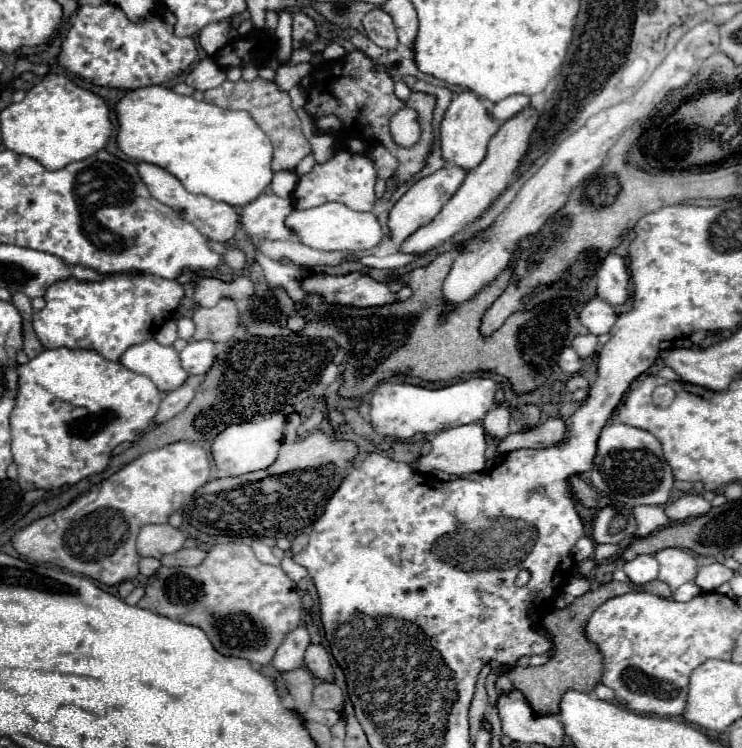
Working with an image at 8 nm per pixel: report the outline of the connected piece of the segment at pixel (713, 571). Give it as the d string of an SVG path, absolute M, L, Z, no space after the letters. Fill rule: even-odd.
M708 564L708 566L702 566L698 570L698 576L694 580L704 592L716 592L722 584L726 584L726 566L724 564Z

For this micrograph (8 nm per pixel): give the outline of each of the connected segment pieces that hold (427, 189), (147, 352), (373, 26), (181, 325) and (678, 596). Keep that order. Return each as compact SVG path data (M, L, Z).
M444 166L440 170L436 170L430 176L420 178L390 210L390 218L388 218L388 228L390 228L390 236L396 244L402 244L402 240L406 240L406 236L410 236L412 232L416 232L420 226L432 222L436 218L436 214L442 210L442 206L456 194L456 190L462 186L466 178L466 170L460 166Z
M154 338L130 346L118 360L124 368L148 376L160 392L172 392L180 388L190 376L182 364L180 356L172 346L162 346Z
M374 8L366 14L364 18L364 30L366 36L382 46L382 48L396 48L398 46L398 38L396 38L396 30L394 30L394 22L392 18L382 10L382 8Z
M180 316L176 318L176 324L178 324L178 336L182 340L190 340L194 334L194 322L188 316Z
M686 582L686 584L682 584L676 592L674 592L674 600L678 600L678 602L688 602L688 600L692 600L694 596L698 596L702 590L694 584L694 582Z

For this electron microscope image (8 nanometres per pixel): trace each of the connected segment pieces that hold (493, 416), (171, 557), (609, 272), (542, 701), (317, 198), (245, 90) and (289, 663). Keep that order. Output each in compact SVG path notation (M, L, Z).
M494 406L494 408L486 414L486 418L484 418L484 422L482 422L486 434L492 436L492 438L498 438L498 440L500 440L500 438L504 436L504 432L508 430L508 424L510 424L510 412L508 412L506 408L502 408L502 406Z
M182 548L174 554L166 554L160 558L164 566L198 566L206 558L206 552L200 548Z
M608 254L598 270L598 296L602 300L618 306L628 300L630 270L624 256Z
M652 580L648 584L634 584L634 582L608 582L608 584L602 584L594 590L588 590L586 594L582 594L580 598L576 598L570 606L566 608L560 608L560 610L552 610L548 616L546 616L546 628L550 628L552 636L554 636L554 642L556 642L556 652L554 656L542 664L542 666L512 666L510 670L502 672L498 678L496 678L496 688L500 692L508 692L510 688L518 688L524 692L526 700L530 702L530 706L540 712L540 714L548 714L548 712L558 712L558 702L562 698L562 694L566 690L580 690L580 692L590 692L590 688L594 690L596 688L596 682L600 682L602 678L602 654L598 650L598 646L594 642L590 642L586 638L586 624L588 624L588 618L592 616L592 612L606 600L614 598L614 596L620 596L620 594L626 594L626 592L634 592L634 590L646 590L646 592L652 592L652 594L658 594L662 598L668 598L672 594L670 586L664 584L662 580Z
M342 148L326 164L316 164L306 176L300 178L292 194L292 204L298 210L306 210L326 202L342 202L352 210L368 212L376 204L374 184L376 184L376 168L372 158L368 158L366 154L352 154L350 150Z
M242 78L236 80L236 82L226 80L218 88L206 90L204 100L210 102L210 104L216 104L220 108L234 108L234 110L250 112L250 116L266 132L266 136L270 136L270 140L274 144L274 164L272 164L274 172L294 170L300 164L300 160L312 152L308 138L302 134L300 118L298 118L296 110L292 108L290 96L286 92L278 90L276 82L268 82L268 80L262 80L262 78L256 78L252 82L246 82Z
M304 626L294 628L292 632L286 634L284 642L278 646L272 666L280 672L290 672L290 670L300 668L304 662L304 650L308 644L310 644L308 630Z

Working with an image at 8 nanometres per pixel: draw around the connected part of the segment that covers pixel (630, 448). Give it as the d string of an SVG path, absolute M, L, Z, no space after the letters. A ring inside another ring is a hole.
M614 422L614 424L606 424L602 428L602 432L596 440L596 446L598 446L598 450L596 450L596 456L594 456L594 468L590 472L590 480L602 494L606 494L612 500L616 500L618 504L624 504L624 506L630 506L630 508L636 508L636 506L642 506L642 504L664 506L668 502L670 490L672 490L672 484L674 484L674 476L670 472L670 464L666 464L666 458L662 454L662 446L660 446L656 436L652 436L646 430Z

